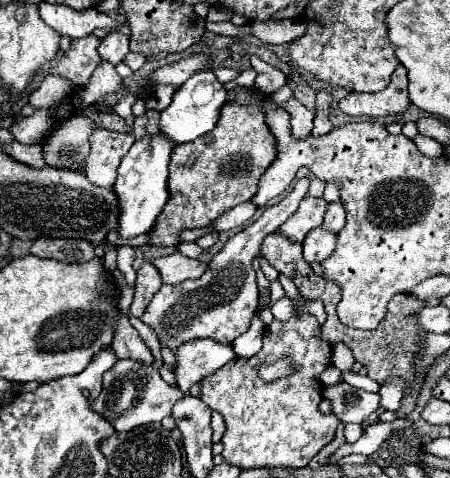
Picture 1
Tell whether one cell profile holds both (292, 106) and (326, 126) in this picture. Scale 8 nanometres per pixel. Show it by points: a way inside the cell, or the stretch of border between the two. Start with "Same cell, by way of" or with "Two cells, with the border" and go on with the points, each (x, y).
Two cells, with the border (310, 136), (310, 133), (313, 129), (313, 120), (316, 115)

